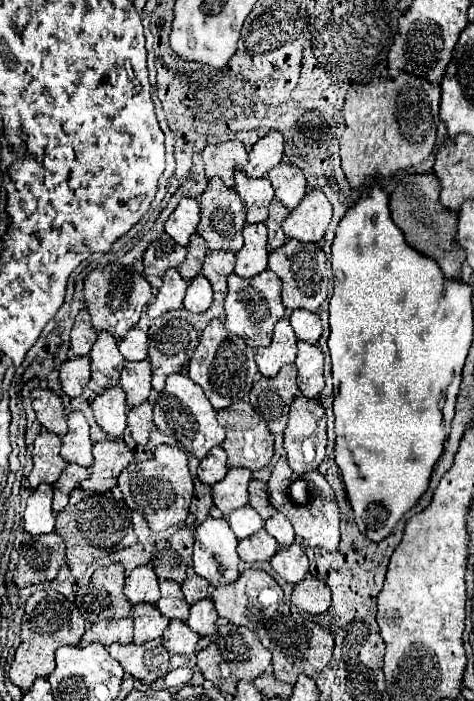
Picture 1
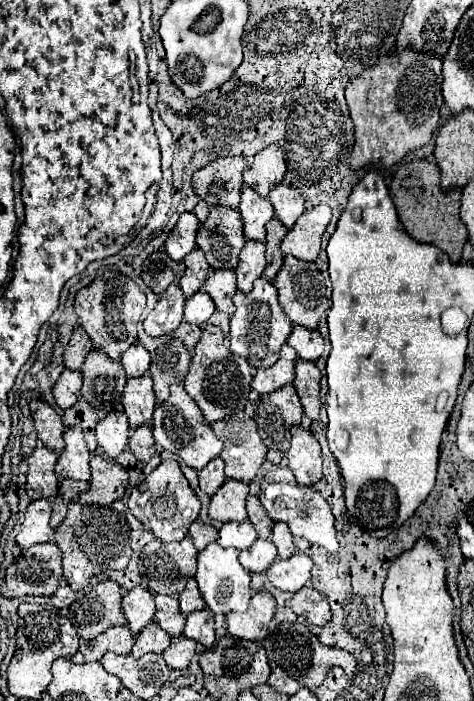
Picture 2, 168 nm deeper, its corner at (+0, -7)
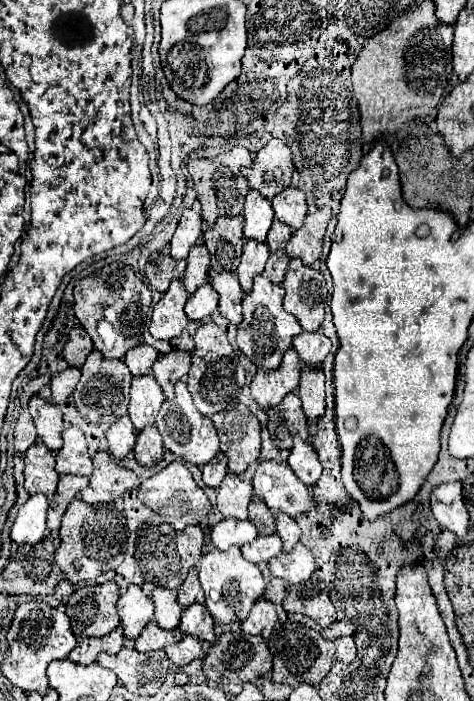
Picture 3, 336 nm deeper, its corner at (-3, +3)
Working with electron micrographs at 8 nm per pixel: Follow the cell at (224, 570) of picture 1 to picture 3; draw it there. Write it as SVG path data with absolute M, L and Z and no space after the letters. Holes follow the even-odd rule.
M231 546L229 550L211 550L201 558L199 564L199 580L205 592L205 606L211 612L211 616L219 622L231 624L235 620L245 620L251 612L253 602L263 598L265 592L265 580L257 564L251 564L243 560L241 550L237 546Z

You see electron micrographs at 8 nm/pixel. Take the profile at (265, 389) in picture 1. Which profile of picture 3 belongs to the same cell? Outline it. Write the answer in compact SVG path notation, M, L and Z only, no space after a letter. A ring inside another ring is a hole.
M297 390L293 394L287 394L277 406L270 407L267 410L267 418L269 436L277 444L277 448L291 450L295 436L309 440L307 418L303 414Z

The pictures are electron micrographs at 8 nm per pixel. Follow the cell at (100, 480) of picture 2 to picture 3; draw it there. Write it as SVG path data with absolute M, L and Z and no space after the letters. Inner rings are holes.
M97 452L93 456L93 464L95 470L89 478L89 486L81 490L81 500L87 504L115 502L137 482L135 472L115 464L107 452Z

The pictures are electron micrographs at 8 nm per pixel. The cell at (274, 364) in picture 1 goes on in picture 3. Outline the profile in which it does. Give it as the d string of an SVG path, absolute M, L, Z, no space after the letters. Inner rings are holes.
M291 348L285 352L283 362L277 370L259 370L251 380L251 394L259 408L277 406L285 394L299 386L301 360Z

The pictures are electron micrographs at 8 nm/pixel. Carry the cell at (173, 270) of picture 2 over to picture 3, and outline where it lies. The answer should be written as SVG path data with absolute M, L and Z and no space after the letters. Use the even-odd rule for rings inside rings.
M153 254L147 262L145 274L149 278L149 284L163 294L169 288L171 280L183 276L185 266L185 260L173 260L167 254Z

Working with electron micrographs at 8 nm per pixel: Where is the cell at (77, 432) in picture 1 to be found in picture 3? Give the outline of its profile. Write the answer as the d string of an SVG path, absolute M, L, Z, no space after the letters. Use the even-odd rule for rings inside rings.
M79 428L63 430L63 448L55 456L57 474L75 474L89 476L93 472L93 462L87 454L87 442Z

